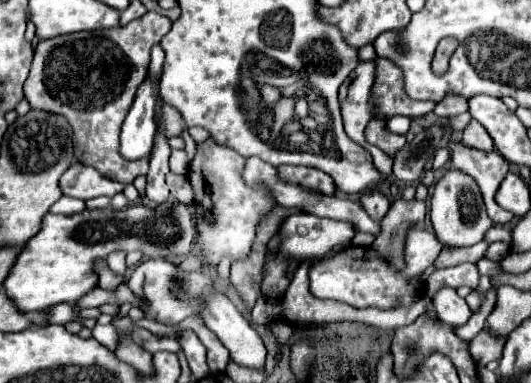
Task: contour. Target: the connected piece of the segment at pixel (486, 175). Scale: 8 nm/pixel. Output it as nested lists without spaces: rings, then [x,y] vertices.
[[[450,142],[450,150],[452,150],[452,166],[460,172],[466,172],[480,186],[487,213],[492,221],[495,224],[510,222],[514,217],[512,212],[500,208],[494,200],[494,194],[500,182],[506,178],[510,170],[508,160],[502,158],[496,150],[482,152],[482,150],[474,150],[456,142]]]

